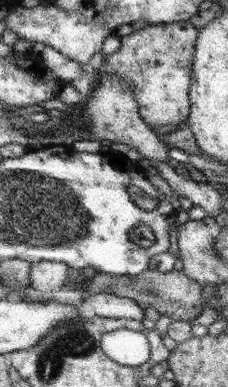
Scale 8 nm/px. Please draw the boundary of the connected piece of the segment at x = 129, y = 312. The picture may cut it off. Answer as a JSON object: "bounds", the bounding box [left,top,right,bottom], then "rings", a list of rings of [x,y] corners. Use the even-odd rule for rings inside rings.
{"bounds":[85,294,145,320],"rings":[[[89,294],[85,301],[95,309],[95,312],[103,318],[116,318],[145,320],[145,309],[132,298],[123,298],[114,294]]]}

